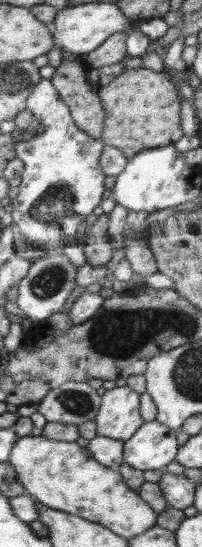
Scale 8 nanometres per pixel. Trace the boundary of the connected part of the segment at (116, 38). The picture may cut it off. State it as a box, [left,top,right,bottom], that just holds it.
[83,32,128,69]

